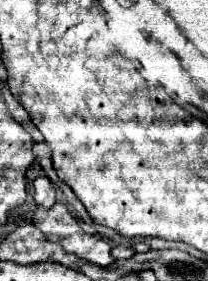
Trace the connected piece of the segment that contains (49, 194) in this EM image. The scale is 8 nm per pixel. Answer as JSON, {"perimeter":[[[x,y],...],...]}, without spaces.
{"perimeter":[[[39,177],[39,179],[35,179],[33,189],[35,189],[35,195],[33,195],[35,203],[45,209],[51,209],[55,203],[55,189],[53,189],[51,181],[47,177]]]}

